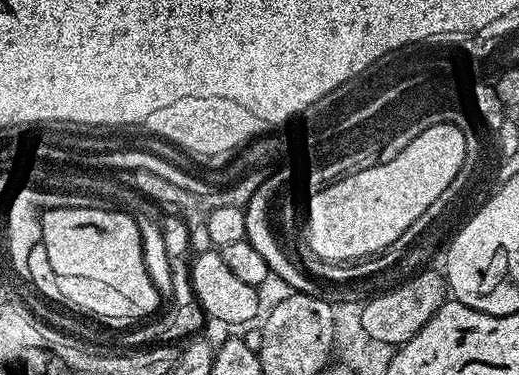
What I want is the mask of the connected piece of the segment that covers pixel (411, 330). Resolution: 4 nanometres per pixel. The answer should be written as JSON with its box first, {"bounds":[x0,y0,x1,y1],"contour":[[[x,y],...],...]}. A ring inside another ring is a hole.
{"bounds":[363,268,447,348],"contour":[[[426,268],[420,273],[404,279],[402,286],[394,288],[390,294],[385,294],[382,298],[373,298],[364,303],[363,310],[363,329],[372,339],[383,340],[386,344],[391,344],[394,348],[400,348],[405,342],[410,342],[439,312],[439,308],[447,301],[447,283],[444,273],[433,271],[433,268]]]}

